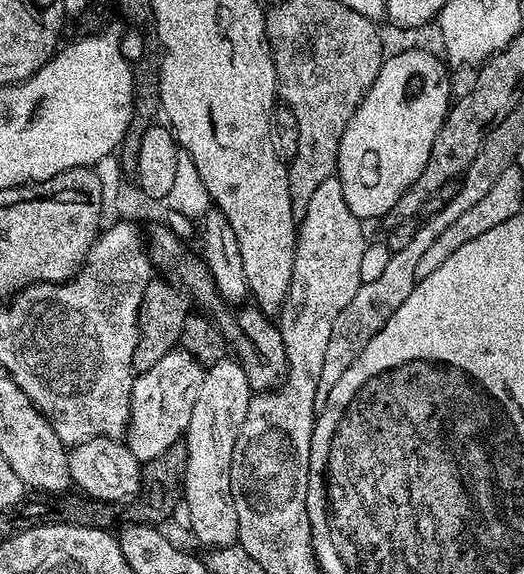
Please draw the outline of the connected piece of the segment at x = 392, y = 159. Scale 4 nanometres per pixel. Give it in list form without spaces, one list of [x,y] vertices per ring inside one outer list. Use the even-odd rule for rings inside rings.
[[[405,49],[394,57],[386,56],[379,75],[375,75],[375,83],[371,83],[363,103],[359,103],[355,115],[351,115],[339,143],[335,176],[341,180],[343,199],[347,199],[347,207],[351,207],[356,217],[380,219],[385,212],[391,211],[426,166],[432,144],[451,106],[449,73],[445,70],[446,62],[440,59],[425,49]]]

